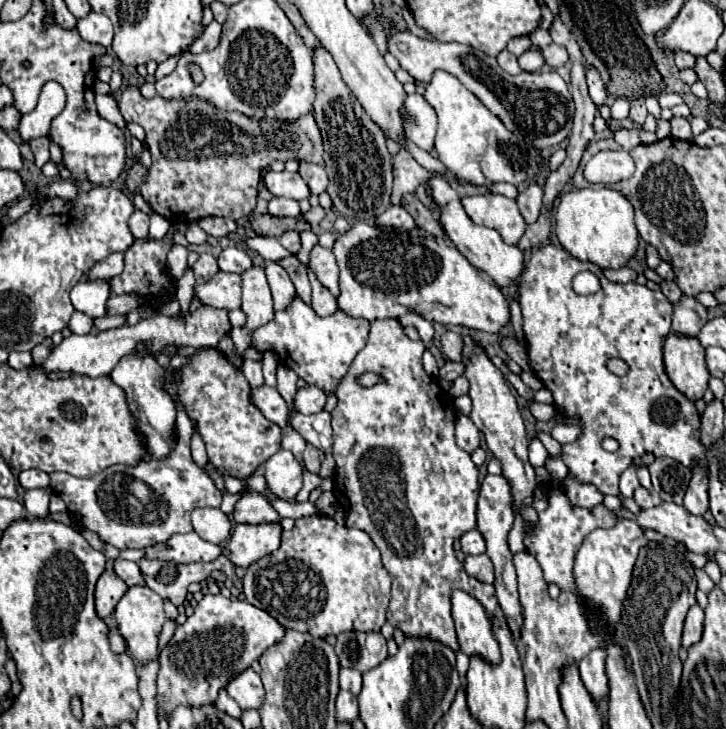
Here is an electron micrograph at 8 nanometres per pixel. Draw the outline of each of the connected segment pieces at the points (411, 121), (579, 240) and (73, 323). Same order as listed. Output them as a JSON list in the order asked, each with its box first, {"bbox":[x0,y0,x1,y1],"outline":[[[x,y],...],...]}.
[{"bbox":[399,94,437,152],"outline":[[[409,94],[405,98],[399,114],[403,120],[405,136],[411,138],[421,150],[431,152],[433,140],[435,140],[435,130],[437,130],[435,110],[423,100],[423,96]]]},{"bbox":[555,188,639,268],"outline":[[[583,188],[561,194],[555,214],[555,234],[573,258],[589,260],[599,268],[625,266],[639,244],[631,202],[611,188]]]},{"bbox":[69,314,93,334],"outline":[[[73,314],[69,320],[69,328],[73,334],[89,334],[93,328],[93,320],[87,314]]]}]

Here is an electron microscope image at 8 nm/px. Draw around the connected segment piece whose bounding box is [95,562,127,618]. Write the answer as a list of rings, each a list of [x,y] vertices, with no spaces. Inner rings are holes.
[[[109,562],[101,578],[97,580],[97,590],[95,590],[95,606],[99,618],[107,618],[109,614],[113,614],[117,602],[125,592],[127,592],[127,584],[113,572]]]

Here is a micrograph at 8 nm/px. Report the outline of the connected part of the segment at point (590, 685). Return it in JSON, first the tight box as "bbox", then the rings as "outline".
{"bbox":[579,648,609,702],"outline":[[[603,648],[589,652],[579,662],[579,672],[583,672],[583,684],[585,684],[587,692],[593,696],[593,700],[597,700],[597,702],[601,698],[605,698],[609,692],[605,662],[607,662],[607,652],[603,652]]]}

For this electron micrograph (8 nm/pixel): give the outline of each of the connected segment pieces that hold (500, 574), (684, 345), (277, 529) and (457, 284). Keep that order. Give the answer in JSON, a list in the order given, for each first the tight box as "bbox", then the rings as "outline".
[{"bbox":[477,474,521,638],"outline":[[[487,474],[481,482],[479,502],[477,502],[477,530],[483,534],[487,542],[487,556],[495,564],[495,590],[499,606],[503,608],[503,614],[513,630],[513,636],[519,638],[519,626],[521,626],[521,606],[519,606],[519,594],[517,594],[517,576],[513,566],[513,554],[507,544],[507,536],[513,528],[513,510],[511,510],[511,489],[502,475]]]},{"bbox":[663,332,709,400],"outline":[[[671,332],[663,344],[665,370],[671,382],[687,398],[697,400],[703,396],[709,372],[705,366],[705,348],[695,336],[679,336]]]},{"bbox":[229,524,281,568],"outline":[[[237,524],[229,538],[229,560],[247,568],[259,558],[275,552],[281,540],[281,524]]]},{"bbox":[333,220,511,332],"outline":[[[359,220],[347,232],[337,234],[333,254],[341,270],[341,294],[337,304],[353,318],[373,322],[377,318],[401,318],[409,312],[417,312],[429,322],[461,324],[485,332],[499,332],[511,318],[509,304],[499,286],[485,278],[473,264],[469,264],[469,260],[455,246],[443,246],[435,240],[435,236],[423,230],[395,232],[391,228],[379,228]]]}]

